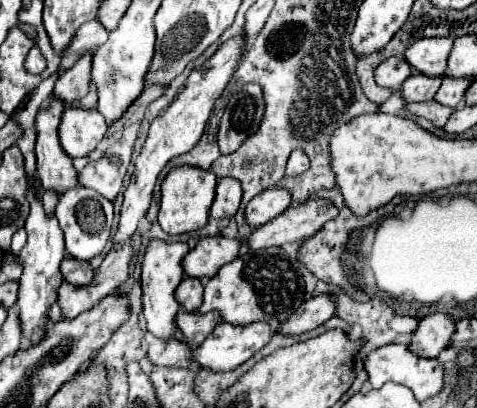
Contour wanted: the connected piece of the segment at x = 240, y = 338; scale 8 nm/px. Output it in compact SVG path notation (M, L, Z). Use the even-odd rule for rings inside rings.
M222 321L194 351L194 361L212 371L232 371L258 353L270 337L272 329L266 323L230 325Z

